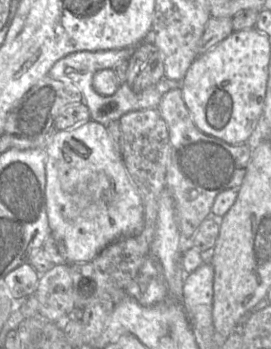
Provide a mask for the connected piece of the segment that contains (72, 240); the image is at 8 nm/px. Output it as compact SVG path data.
M88 120L73 128L57 130L45 146L46 212L50 233L64 248L66 263L86 263L105 247L121 238L136 235L144 227L144 206L124 165L121 153L113 146L106 126Z

